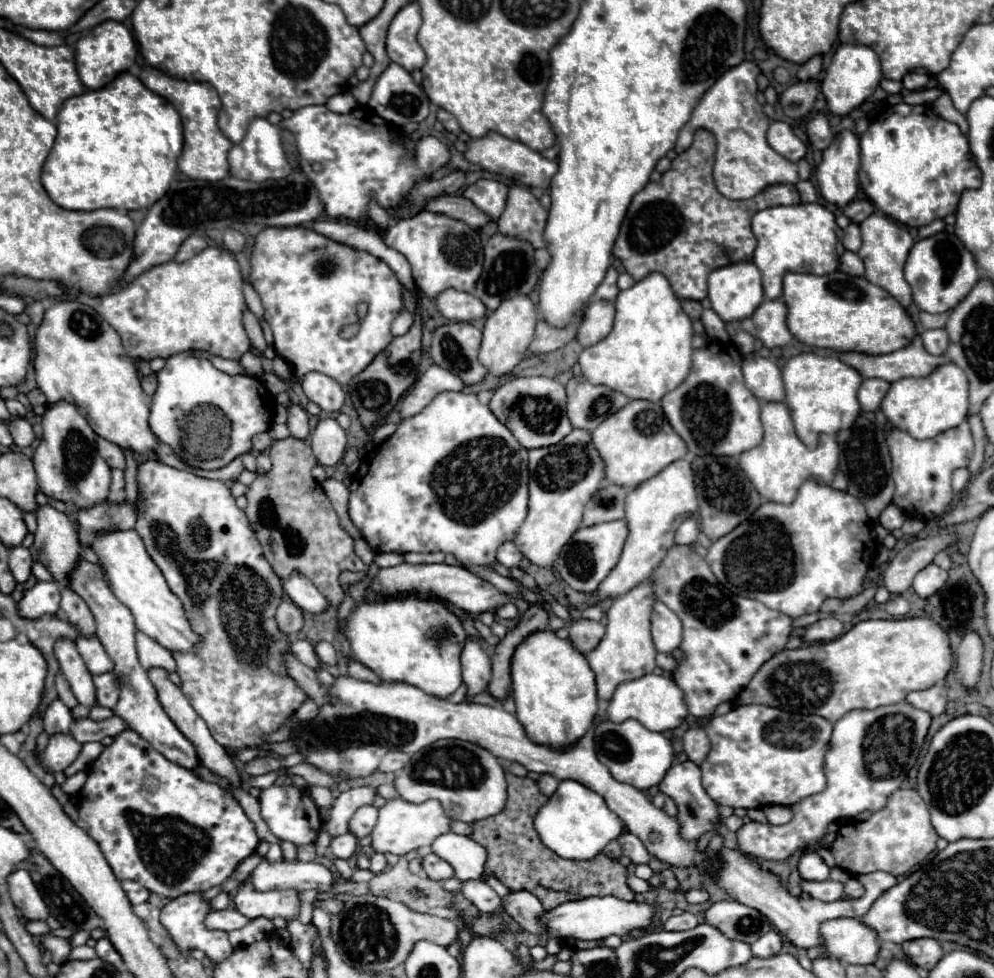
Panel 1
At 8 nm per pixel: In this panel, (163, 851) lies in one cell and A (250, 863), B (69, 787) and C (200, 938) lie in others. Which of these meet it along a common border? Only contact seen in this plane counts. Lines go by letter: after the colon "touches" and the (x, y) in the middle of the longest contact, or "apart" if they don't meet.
A: touches (237, 866)
B: touches (82, 784)
C: touches (184, 894)

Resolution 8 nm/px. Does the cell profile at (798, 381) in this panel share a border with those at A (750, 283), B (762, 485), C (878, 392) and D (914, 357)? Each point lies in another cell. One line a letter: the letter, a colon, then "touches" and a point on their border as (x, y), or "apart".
A: apart
B: touches (797, 434)
C: touches (858, 397)
D: touches (839, 360)

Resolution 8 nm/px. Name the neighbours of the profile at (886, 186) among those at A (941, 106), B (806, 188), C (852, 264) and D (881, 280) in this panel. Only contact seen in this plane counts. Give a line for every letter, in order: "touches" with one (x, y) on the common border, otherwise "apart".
A: touches (947, 120)
B: apart
C: apart
D: touches (892, 218)

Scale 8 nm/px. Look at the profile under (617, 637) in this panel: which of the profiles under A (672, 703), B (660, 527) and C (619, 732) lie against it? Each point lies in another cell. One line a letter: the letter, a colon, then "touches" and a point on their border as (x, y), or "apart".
A: touches (629, 680)
B: touches (631, 589)
C: apart

